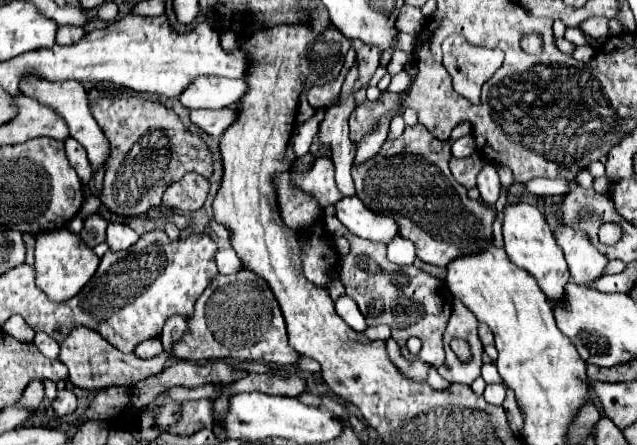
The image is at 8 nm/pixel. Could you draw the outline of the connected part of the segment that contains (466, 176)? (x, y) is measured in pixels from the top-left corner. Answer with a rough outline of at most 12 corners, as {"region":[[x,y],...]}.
{"region":[[451,158],[453,178],[465,188],[475,188],[483,158]]}

